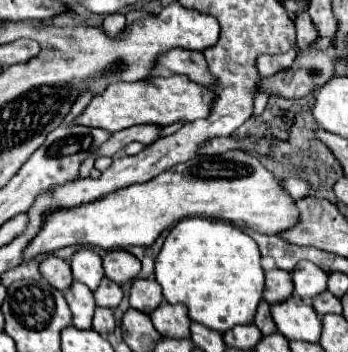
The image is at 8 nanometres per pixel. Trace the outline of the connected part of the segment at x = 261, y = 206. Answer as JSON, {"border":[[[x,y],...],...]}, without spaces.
{"border":[[[230,150],[218,156],[202,156],[186,164],[176,164],[150,182],[132,184],[92,204],[50,212],[38,236],[24,250],[24,260],[74,244],[90,244],[106,250],[150,246],[164,228],[188,216],[234,222],[236,226],[274,236],[298,222],[298,208],[294,198],[282,188],[280,178],[270,174],[256,156],[244,150]]]}

